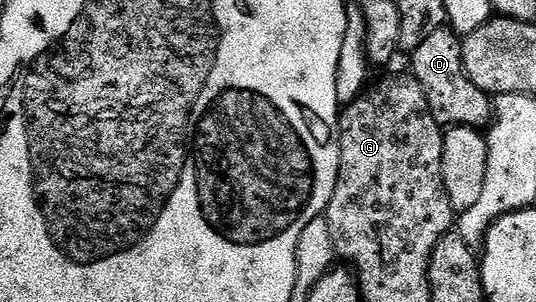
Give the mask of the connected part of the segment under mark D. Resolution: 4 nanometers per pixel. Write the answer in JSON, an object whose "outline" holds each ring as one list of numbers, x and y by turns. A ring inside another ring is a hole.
{"outline":[[446,26,435,30,425,41,411,53,413,68,411,74,423,86,431,114,437,123,449,128,476,128,485,130,493,120,493,100,488,92,479,90,463,66,463,40,452,28]]}

